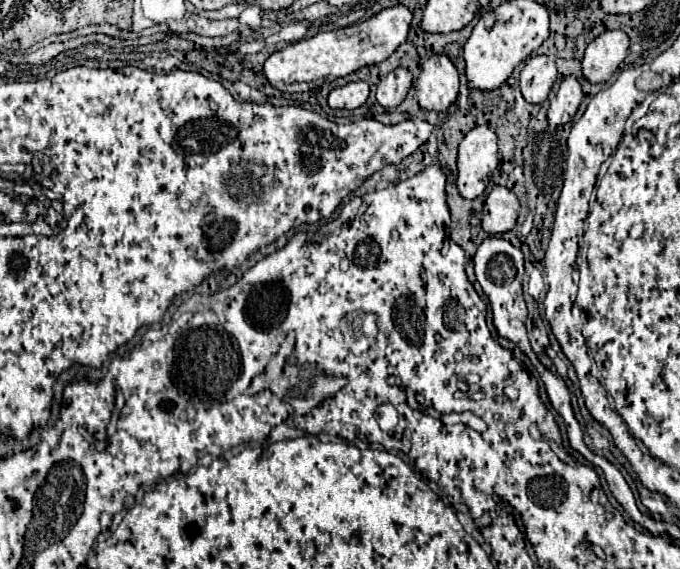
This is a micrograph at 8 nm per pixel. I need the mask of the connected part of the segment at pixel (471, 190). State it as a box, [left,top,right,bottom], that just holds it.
[457,127,499,199]

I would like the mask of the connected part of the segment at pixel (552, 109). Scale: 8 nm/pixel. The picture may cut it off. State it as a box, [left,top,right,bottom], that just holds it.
[547,77,583,125]

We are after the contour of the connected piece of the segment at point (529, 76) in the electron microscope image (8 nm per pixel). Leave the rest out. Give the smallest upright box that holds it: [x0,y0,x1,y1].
[519,55,557,103]

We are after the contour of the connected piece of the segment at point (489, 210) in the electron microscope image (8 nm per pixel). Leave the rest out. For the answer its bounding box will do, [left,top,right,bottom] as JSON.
[483,187,519,235]

